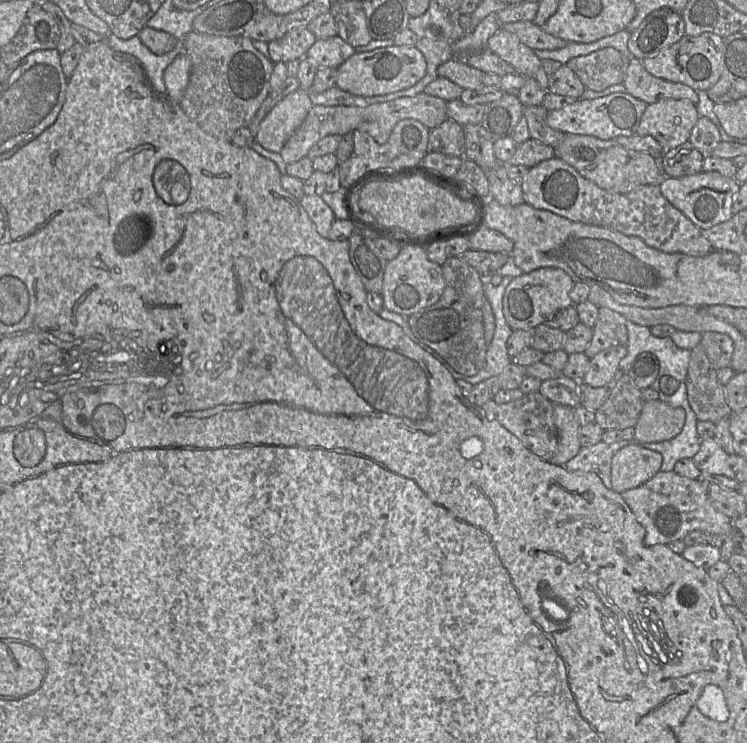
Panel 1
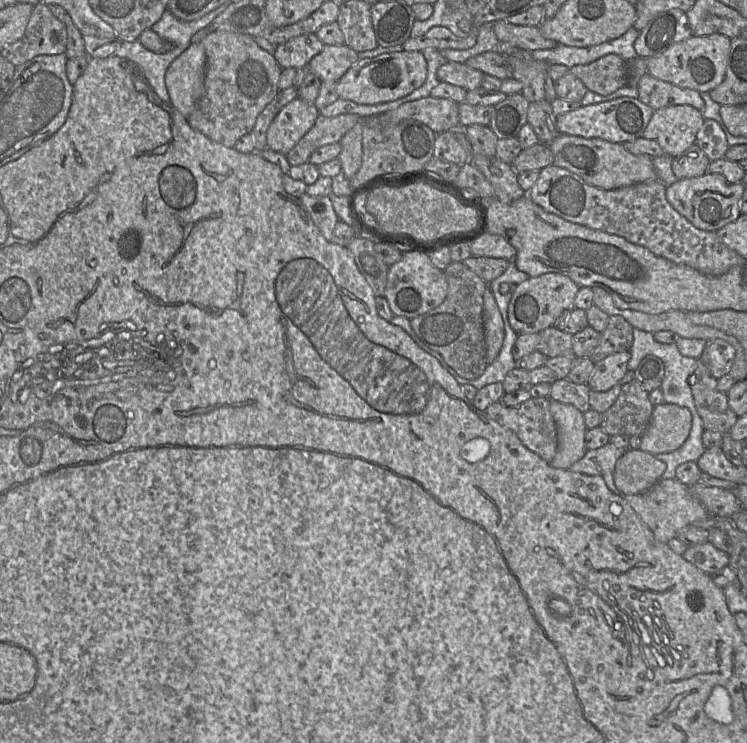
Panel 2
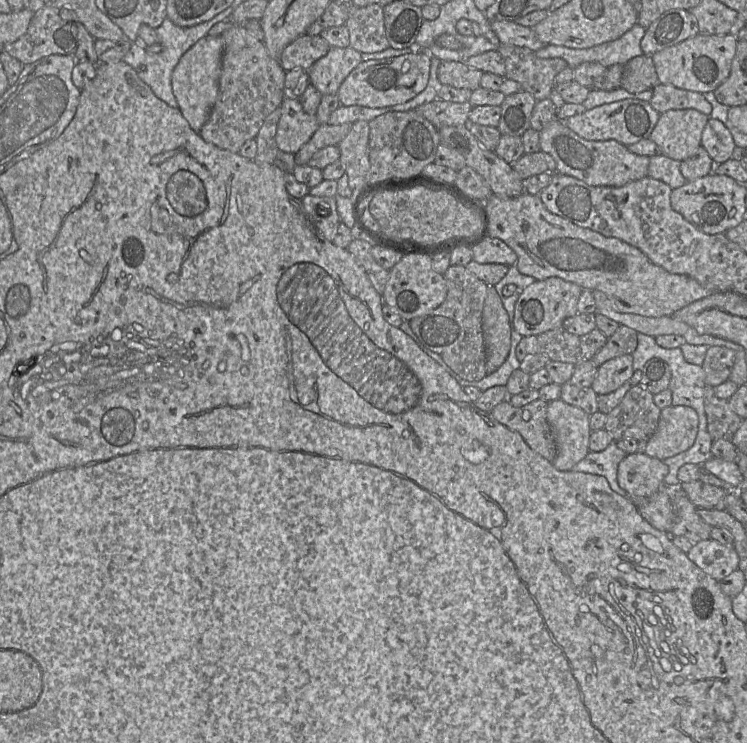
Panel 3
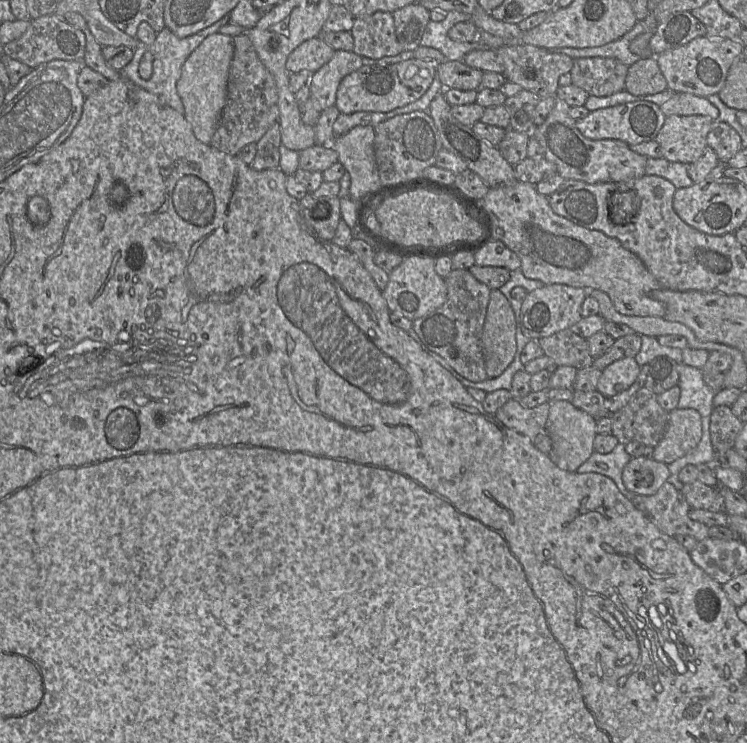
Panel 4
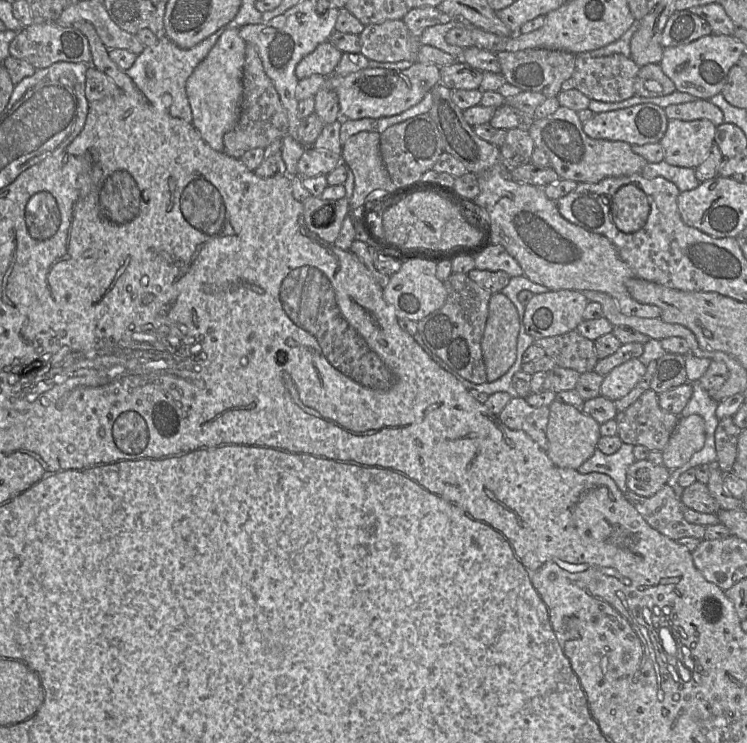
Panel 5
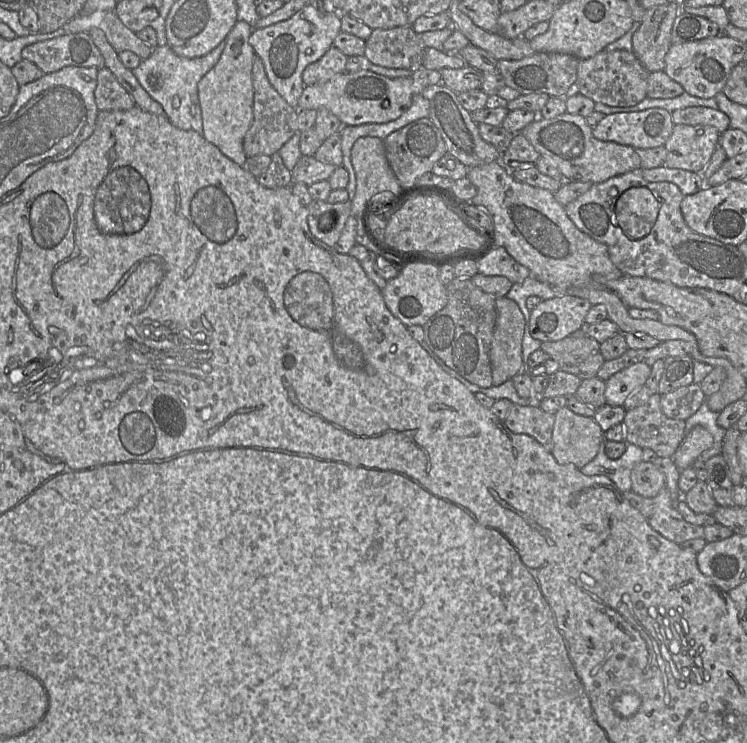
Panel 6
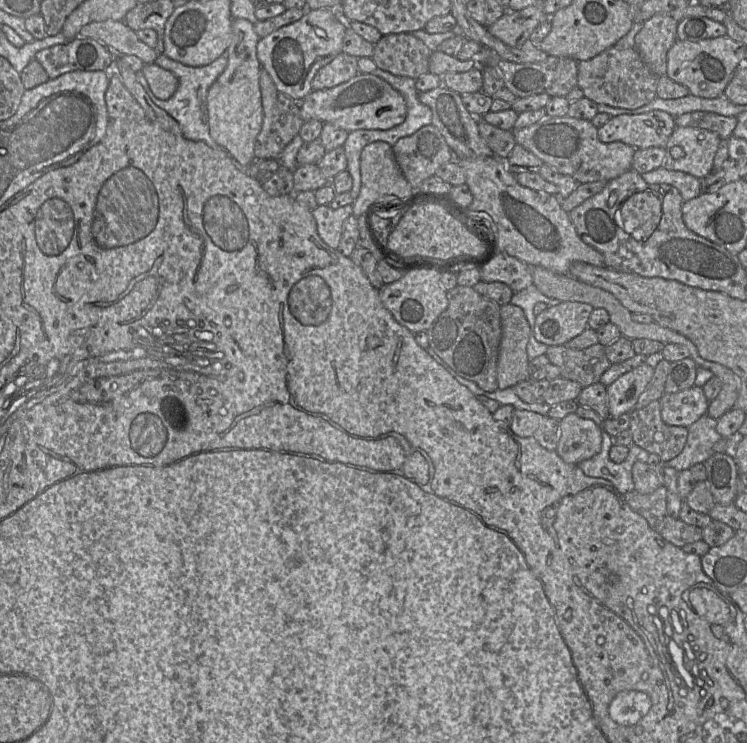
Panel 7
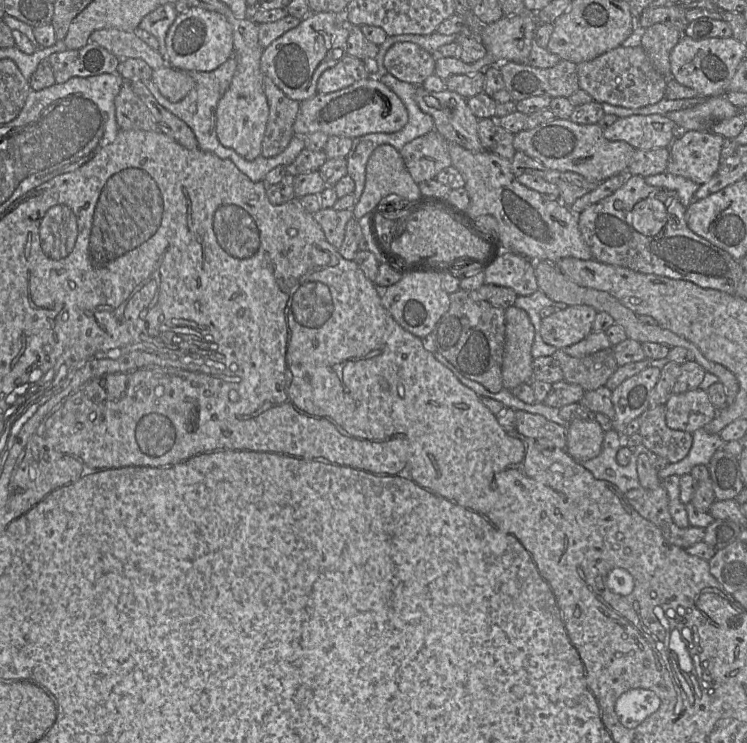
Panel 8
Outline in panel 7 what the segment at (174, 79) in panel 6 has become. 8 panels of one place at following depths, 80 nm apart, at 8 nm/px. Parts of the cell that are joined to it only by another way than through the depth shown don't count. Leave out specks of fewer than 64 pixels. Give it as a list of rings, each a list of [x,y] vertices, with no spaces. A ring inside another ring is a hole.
[[[225,51],[219,58],[206,66],[192,67],[177,62],[165,54],[159,54],[155,60],[157,66],[162,67],[172,72],[178,79],[178,88],[174,95],[167,99],[157,99],[155,94],[149,90],[147,79],[145,78],[142,70],[136,73],[138,82],[143,86],[151,100],[161,109],[166,111],[173,117],[179,124],[183,136],[193,141],[202,141],[209,147],[228,152],[220,145],[218,145],[210,136],[209,122],[208,122],[208,108],[207,108],[207,94],[210,86],[225,70],[228,63],[228,53]]]

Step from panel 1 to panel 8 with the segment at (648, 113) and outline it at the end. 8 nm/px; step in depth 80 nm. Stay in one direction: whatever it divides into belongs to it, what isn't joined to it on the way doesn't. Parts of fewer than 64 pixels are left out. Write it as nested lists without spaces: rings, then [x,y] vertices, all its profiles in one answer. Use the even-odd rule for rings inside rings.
[[[680,131],[668,147],[666,171],[701,185],[720,166],[724,137],[711,131]]]

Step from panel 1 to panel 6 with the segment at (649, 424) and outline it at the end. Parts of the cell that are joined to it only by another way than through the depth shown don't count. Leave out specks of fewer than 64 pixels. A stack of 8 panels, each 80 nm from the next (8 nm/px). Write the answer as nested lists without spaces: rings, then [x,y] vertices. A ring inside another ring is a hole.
[[[697,425],[684,437],[671,459],[679,470],[684,470],[699,460],[701,454],[712,445],[712,435],[703,426]]]

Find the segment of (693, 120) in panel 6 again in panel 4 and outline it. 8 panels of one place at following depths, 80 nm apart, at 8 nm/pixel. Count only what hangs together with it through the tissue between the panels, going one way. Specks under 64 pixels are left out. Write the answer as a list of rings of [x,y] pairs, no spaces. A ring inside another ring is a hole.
[[[675,93],[660,109],[666,117],[702,115],[713,120],[718,120],[719,117],[719,110],[707,98],[690,93]]]

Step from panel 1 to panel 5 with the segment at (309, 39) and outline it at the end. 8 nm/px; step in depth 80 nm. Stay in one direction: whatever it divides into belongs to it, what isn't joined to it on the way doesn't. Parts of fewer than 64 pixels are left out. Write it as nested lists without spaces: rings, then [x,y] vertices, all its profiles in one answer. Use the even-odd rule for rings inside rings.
[[[330,42],[318,45],[313,52],[306,55],[296,66],[296,76],[299,80],[312,75],[331,75],[334,73],[342,56]]]

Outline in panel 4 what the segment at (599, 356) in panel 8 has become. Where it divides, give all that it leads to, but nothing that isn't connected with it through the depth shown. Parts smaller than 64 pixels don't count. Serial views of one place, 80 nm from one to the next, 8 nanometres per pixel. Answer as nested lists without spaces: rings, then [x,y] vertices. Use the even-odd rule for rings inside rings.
[[[570,329],[539,338],[537,342],[544,354],[550,357],[555,364],[572,366],[577,370],[593,364],[594,358],[590,353],[587,339]]]

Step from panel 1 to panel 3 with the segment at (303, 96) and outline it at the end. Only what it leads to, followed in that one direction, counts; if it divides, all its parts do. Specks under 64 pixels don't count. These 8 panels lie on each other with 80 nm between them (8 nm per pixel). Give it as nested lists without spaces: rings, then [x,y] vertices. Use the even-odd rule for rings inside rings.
[[[287,92],[281,104],[276,143],[282,152],[297,153],[312,137],[319,127],[316,115],[303,110],[298,98]]]

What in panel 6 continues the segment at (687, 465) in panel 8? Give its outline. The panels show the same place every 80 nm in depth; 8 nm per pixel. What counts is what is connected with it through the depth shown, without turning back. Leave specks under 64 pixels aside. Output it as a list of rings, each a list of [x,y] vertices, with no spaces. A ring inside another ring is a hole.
[[[707,400],[701,405],[695,414],[685,421],[686,435],[693,427],[703,426],[713,437],[713,445],[710,449],[705,450],[699,457],[699,461],[707,461],[715,455],[721,454],[722,442],[726,429],[717,424],[718,413],[712,411],[707,404]]]

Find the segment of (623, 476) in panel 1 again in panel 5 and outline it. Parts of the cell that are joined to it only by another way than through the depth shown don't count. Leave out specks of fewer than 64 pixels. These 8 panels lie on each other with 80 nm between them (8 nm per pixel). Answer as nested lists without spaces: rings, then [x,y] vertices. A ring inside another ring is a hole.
[[[648,459],[636,460],[627,470],[628,489],[642,497],[651,497],[669,482],[670,470],[663,464],[655,465]]]

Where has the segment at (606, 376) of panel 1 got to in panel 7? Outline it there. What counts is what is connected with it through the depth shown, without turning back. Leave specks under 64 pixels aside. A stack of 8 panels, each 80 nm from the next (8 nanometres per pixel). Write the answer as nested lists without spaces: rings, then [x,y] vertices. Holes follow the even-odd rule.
[[[642,364],[623,374],[607,387],[610,417],[630,413],[654,375],[654,368]]]

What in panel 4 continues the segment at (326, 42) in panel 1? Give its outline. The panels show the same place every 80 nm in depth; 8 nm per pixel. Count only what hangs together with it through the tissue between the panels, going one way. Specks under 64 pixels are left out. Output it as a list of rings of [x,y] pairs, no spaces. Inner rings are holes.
[[[337,50],[329,62],[312,74],[310,98],[320,113],[335,106],[337,91],[343,78],[363,65],[363,58],[353,51]]]

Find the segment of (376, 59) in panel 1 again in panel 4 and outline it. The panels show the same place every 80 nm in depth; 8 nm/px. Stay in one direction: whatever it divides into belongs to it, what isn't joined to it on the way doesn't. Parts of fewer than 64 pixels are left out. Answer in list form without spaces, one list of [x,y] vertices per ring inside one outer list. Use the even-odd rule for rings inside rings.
[[[416,58],[390,65],[363,65],[343,78],[337,91],[335,106],[342,114],[390,112],[422,97],[432,84],[436,72],[435,62]]]

